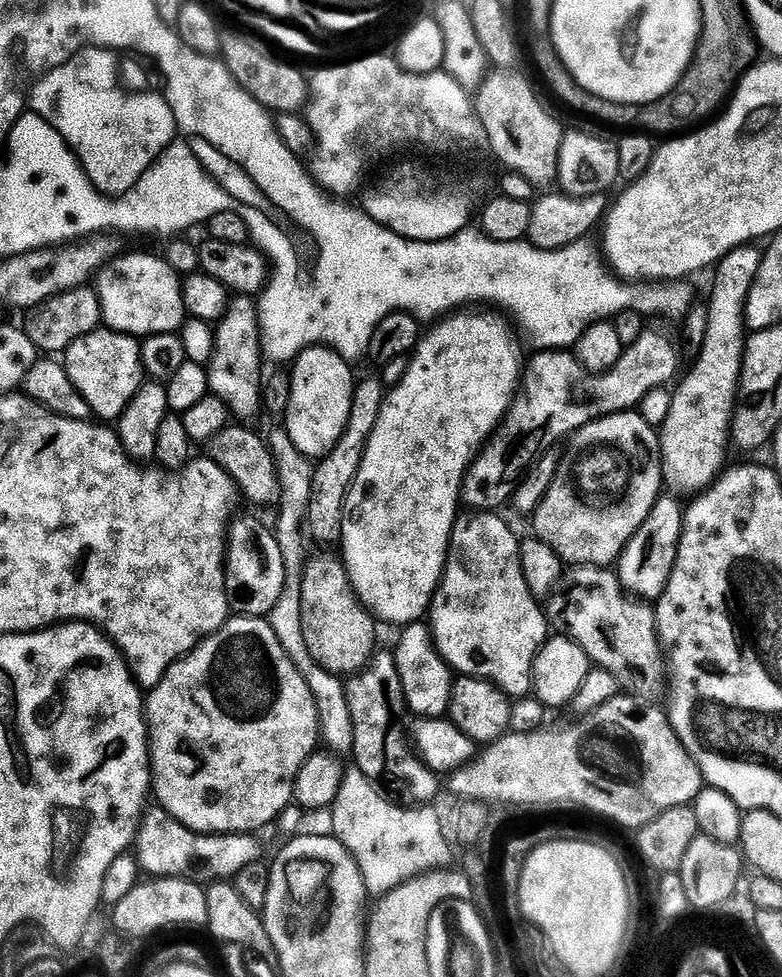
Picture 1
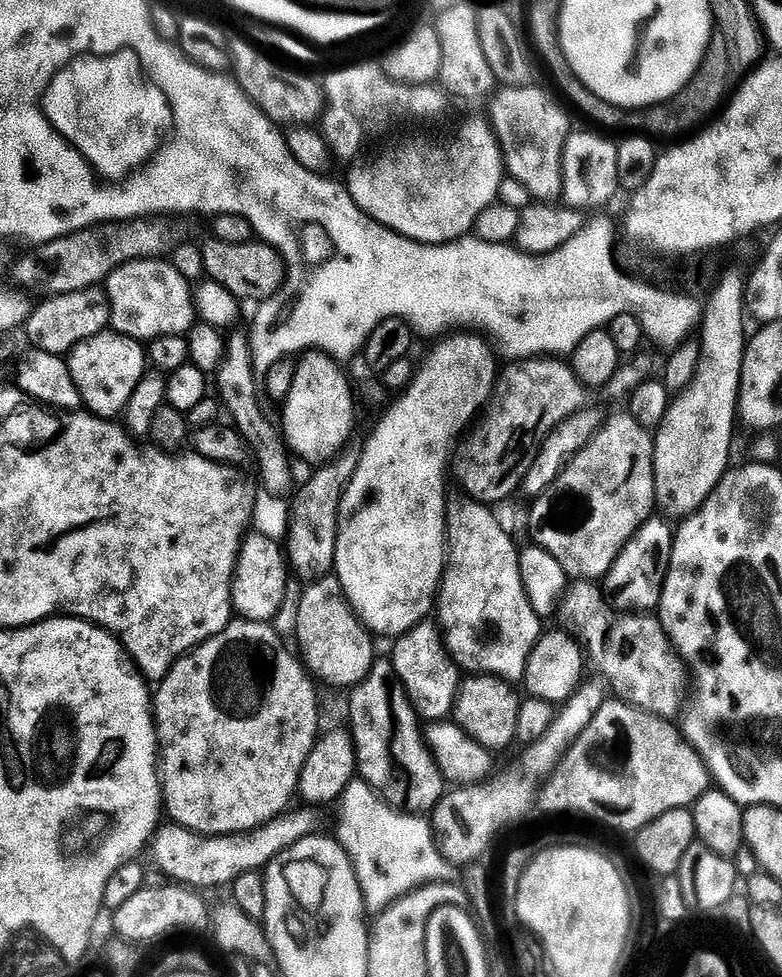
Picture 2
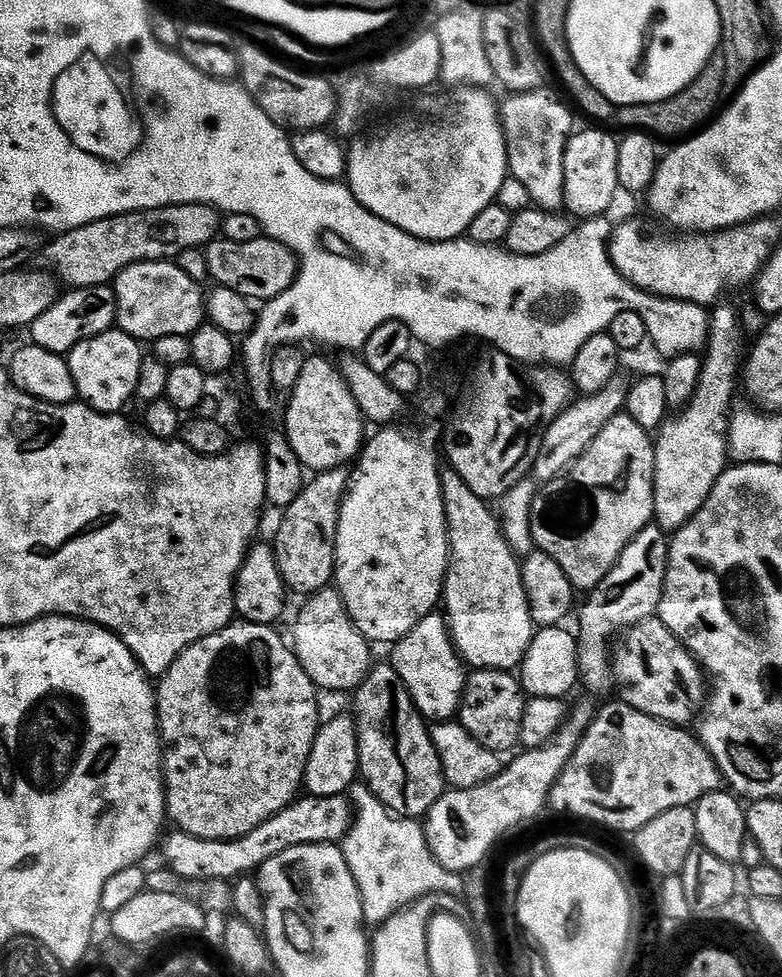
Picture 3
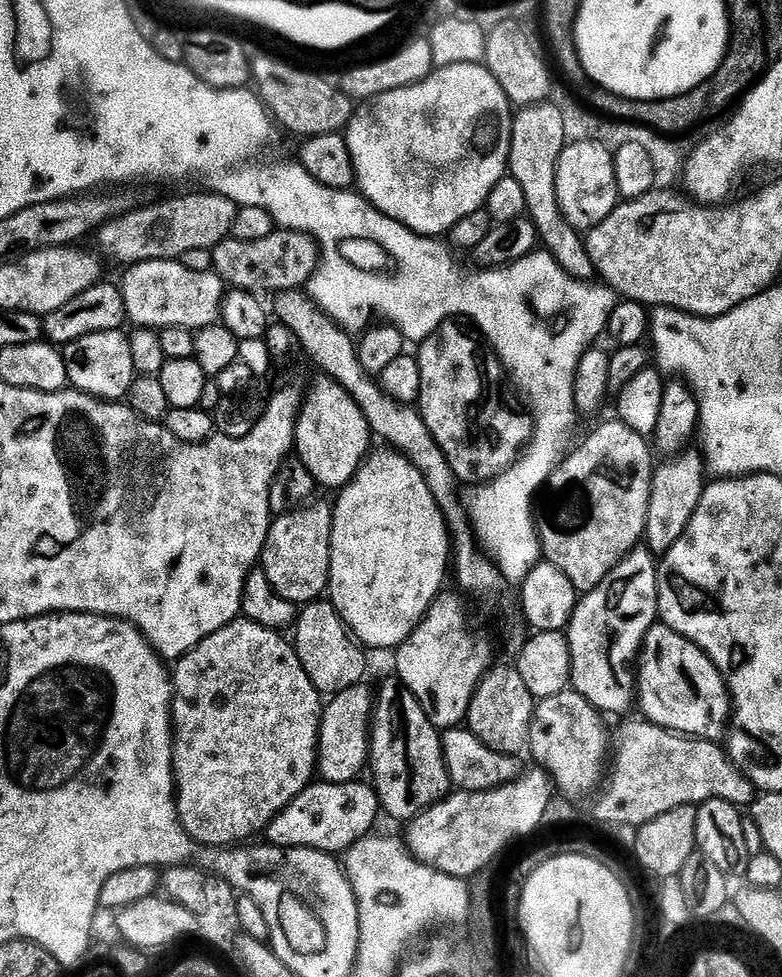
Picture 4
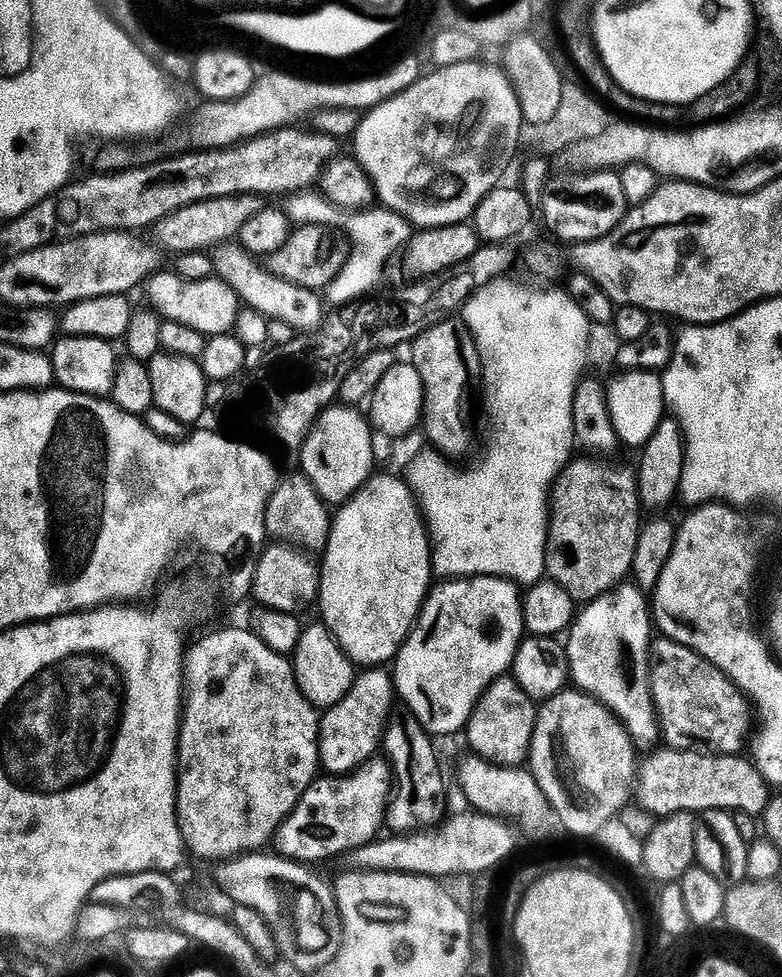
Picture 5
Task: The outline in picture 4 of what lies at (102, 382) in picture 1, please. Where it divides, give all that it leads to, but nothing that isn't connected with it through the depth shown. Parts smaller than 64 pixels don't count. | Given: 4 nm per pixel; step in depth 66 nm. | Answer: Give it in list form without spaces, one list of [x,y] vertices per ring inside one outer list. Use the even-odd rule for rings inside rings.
[[[123,331],[86,334],[86,338],[78,338],[70,344],[63,345],[62,351],[69,385],[87,396],[120,402],[131,393],[132,386],[138,379],[131,353],[131,342]]]

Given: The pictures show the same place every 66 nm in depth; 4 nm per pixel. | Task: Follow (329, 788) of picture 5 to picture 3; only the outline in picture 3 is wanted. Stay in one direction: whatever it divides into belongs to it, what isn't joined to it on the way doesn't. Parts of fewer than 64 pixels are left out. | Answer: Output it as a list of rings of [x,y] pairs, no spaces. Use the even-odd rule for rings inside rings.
[[[309,796],[297,799],[288,805],[276,816],[271,816],[262,826],[258,826],[250,834],[243,836],[241,840],[203,840],[197,836],[191,836],[189,832],[172,830],[163,837],[162,849],[164,848],[163,863],[174,874],[185,881],[220,879],[231,881],[233,878],[243,877],[245,874],[255,873],[266,861],[282,854],[282,850],[290,850],[294,846],[303,844],[336,844],[343,841],[348,835],[354,819],[354,808],[344,796]]]

